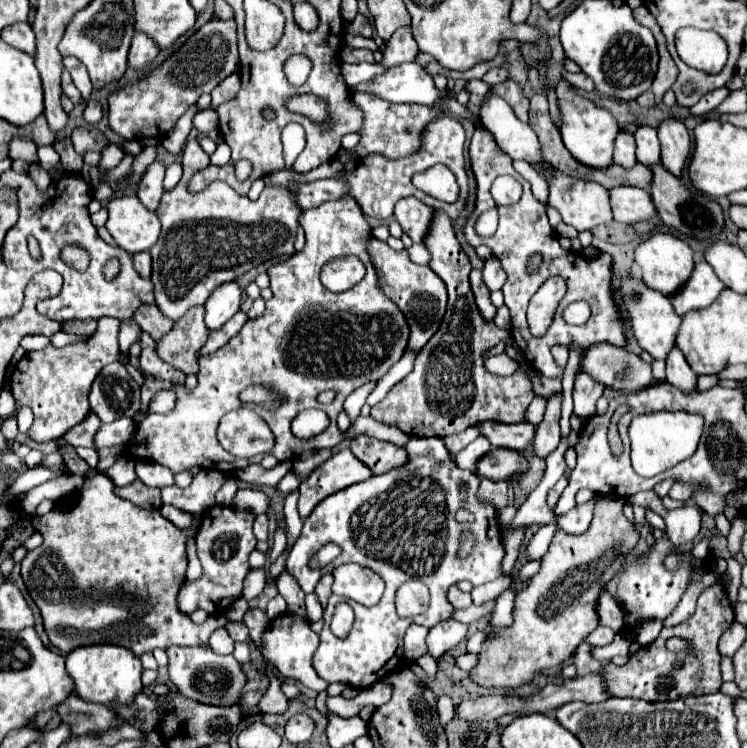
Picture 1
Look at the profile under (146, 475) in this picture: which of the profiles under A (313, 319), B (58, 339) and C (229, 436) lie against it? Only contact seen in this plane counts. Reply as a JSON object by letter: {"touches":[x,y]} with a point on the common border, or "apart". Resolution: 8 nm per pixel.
{"A":{"touches":[157,463]},"B":"apart","C":"apart"}

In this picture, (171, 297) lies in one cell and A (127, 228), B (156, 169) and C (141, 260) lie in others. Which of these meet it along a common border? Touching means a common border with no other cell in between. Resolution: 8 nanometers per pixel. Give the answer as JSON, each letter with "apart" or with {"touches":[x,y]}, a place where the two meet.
{"A":{"touches":[160,231]},"B":{"touches":[159,202]},"C":{"touches":[151,263]}}

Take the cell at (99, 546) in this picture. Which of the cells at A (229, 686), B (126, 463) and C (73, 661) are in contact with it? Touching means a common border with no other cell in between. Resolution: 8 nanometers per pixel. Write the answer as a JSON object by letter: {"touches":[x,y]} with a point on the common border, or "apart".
{"A":{"touches":[186,645]},"B":{"touches":[108,478]},"C":{"touches":[106,643]}}

